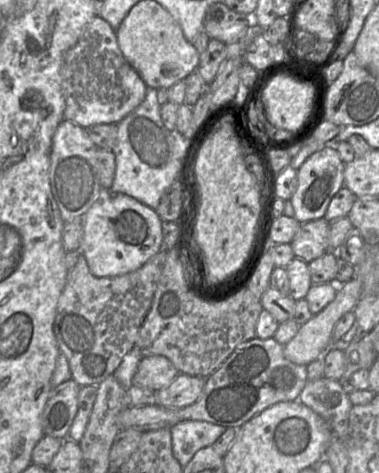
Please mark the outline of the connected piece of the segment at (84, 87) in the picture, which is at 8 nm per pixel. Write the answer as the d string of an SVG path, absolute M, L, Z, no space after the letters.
M94 17L77 42L65 53L61 69L65 99L64 119L86 130L97 124L117 124L145 98L147 86L122 54L115 30L102 17Z

